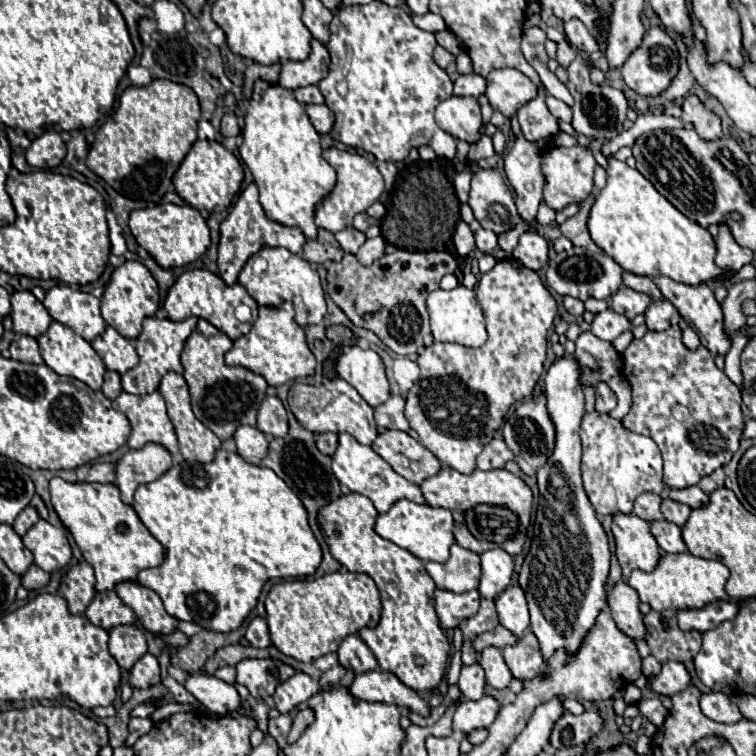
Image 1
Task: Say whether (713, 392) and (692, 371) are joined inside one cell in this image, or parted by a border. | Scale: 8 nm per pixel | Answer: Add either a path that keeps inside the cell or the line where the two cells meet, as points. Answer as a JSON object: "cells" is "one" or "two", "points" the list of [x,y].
{"cells":"one","points":[[699,385]]}

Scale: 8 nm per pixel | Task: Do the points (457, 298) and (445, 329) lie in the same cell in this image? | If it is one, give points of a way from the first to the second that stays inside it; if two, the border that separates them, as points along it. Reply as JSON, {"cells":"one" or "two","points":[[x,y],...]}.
{"cells":"one","points":[[450,313]]}

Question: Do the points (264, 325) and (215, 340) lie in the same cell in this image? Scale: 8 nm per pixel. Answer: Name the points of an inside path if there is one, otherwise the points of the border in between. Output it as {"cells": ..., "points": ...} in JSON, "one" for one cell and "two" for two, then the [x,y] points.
{"cells":"two","points":[[233,341],[233,347],[225,354],[225,362],[229,366],[244,366],[251,370],[251,372],[260,374],[265,378],[269,386]]}

